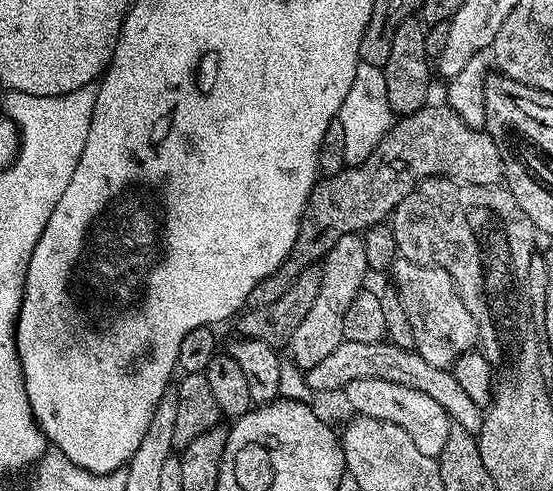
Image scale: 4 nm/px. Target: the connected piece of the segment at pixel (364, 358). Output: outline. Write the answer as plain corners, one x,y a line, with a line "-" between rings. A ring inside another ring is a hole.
388,340
379,343
355,343
354,341
342,341
327,359
315,363
315,367
304,370
305,382
319,395
344,391
347,383
355,379
387,379
391,383
399,383
403,387
411,387
415,391
423,391
423,395
428,395
430,399
435,399
443,411
447,411
450,422
458,429
465,429
471,434
481,432
481,418
483,416
482,406
475,403
459,387
455,380
455,375
449,369
434,367
432,363
427,363
423,355
419,355
416,349
404,349
398,345
390,343

